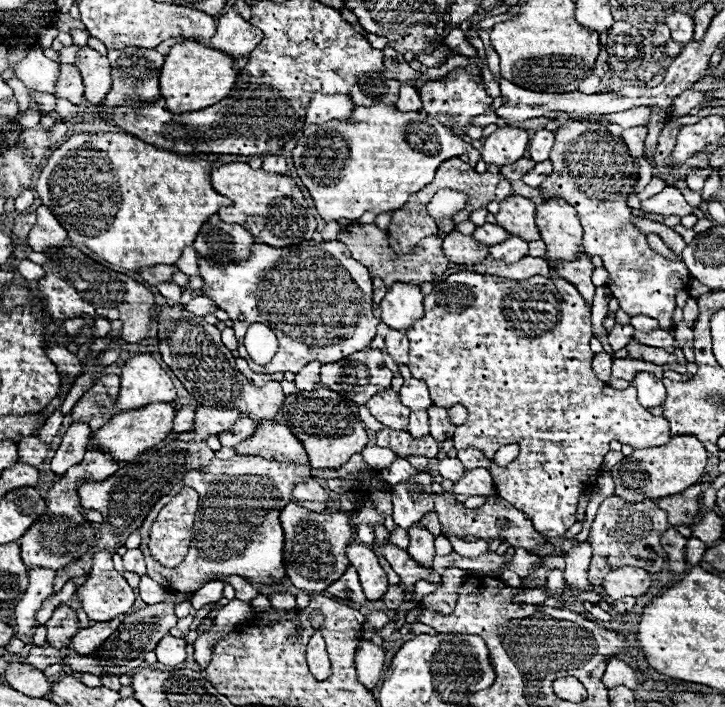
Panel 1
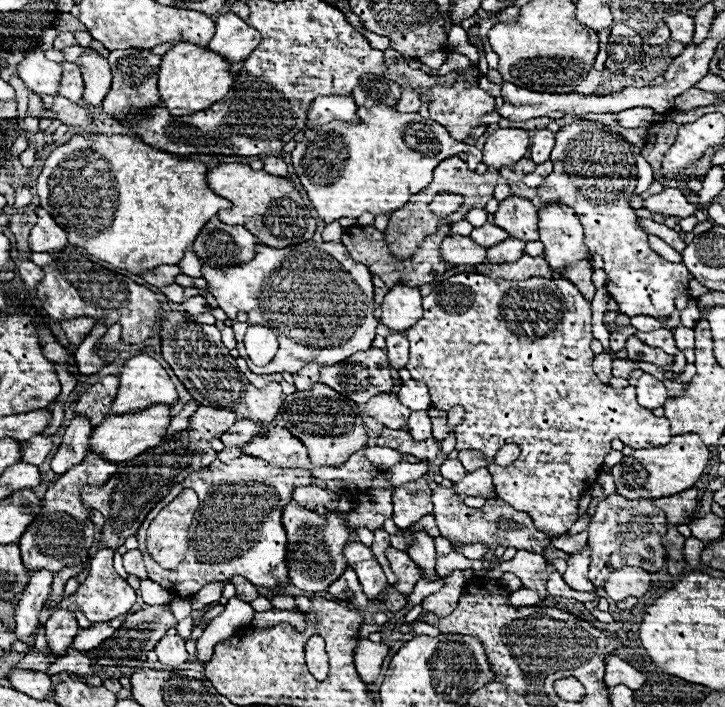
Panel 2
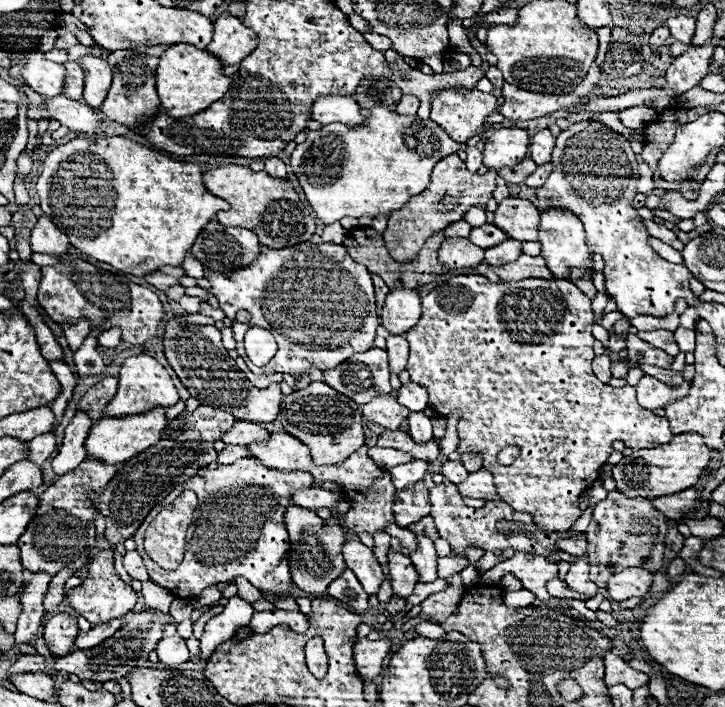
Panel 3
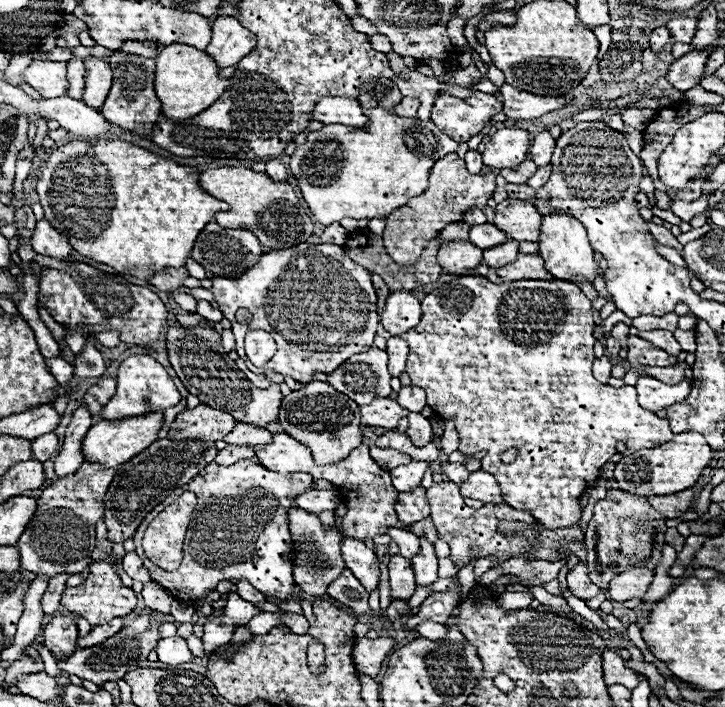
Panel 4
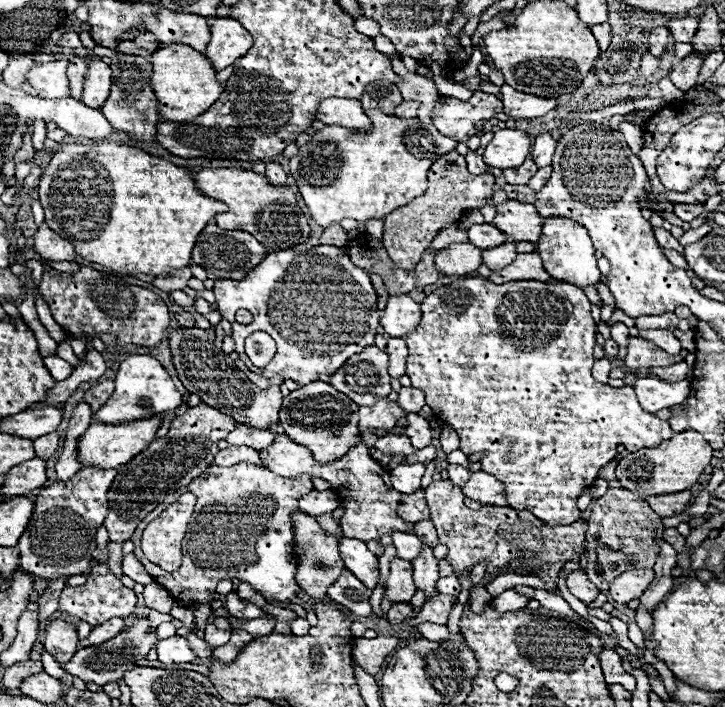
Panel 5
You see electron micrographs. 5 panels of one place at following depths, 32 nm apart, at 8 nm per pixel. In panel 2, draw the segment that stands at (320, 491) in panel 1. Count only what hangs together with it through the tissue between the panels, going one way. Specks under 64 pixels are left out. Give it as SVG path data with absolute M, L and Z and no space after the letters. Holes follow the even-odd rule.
M310 484L308 488L296 488L292 500L298 502L300 506L302 504L322 504L322 506L328 506L330 502L332 504L336 502L336 498L332 498L332 492L328 492L326 488L318 486L318 484Z

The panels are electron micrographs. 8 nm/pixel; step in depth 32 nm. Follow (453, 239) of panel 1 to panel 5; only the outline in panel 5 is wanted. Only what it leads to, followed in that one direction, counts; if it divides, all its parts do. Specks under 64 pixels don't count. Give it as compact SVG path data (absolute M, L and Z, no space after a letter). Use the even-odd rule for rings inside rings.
M450 244L448 248L440 250L434 258L434 266L442 276L466 276L474 272L482 264L482 252L468 244Z

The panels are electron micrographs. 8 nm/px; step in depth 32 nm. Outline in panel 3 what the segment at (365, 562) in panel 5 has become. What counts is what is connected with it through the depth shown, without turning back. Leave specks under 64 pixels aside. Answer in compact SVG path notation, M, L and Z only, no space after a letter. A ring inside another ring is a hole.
M346 540L342 546L342 554L344 554L346 566L356 574L364 590L368 594L376 594L380 590L384 574L380 570L380 564L374 552L368 546L364 546L360 540Z

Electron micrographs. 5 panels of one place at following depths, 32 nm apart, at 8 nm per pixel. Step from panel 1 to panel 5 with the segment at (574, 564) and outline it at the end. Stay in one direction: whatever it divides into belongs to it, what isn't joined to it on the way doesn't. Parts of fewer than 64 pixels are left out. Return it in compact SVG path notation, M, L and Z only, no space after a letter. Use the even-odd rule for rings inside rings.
M580 568L568 576L568 590L578 600L582 600L586 606L590 606L596 600L596 596L600 594L600 590L586 578L586 574Z

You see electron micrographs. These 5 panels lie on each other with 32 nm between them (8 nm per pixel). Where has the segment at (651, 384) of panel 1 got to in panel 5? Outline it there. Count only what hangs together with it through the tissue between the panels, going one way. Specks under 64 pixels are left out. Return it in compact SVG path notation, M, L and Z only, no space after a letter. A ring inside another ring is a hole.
M638 378L634 390L640 406L644 408L644 412L650 414L656 414L662 408L672 408L676 404L682 404L690 396L688 380L668 384L658 378Z

